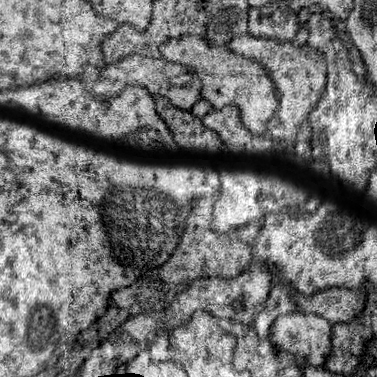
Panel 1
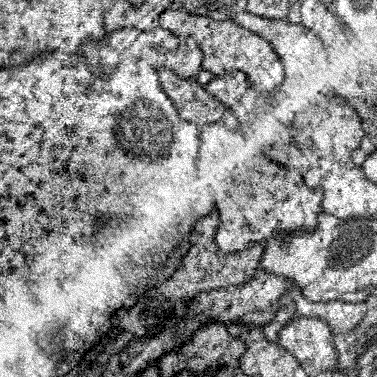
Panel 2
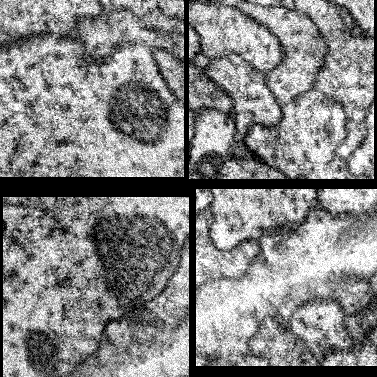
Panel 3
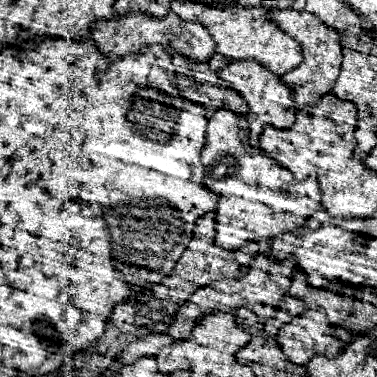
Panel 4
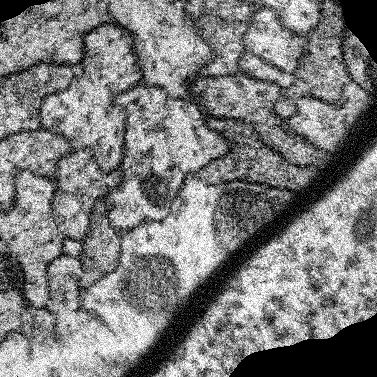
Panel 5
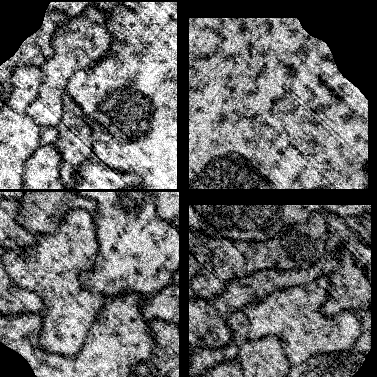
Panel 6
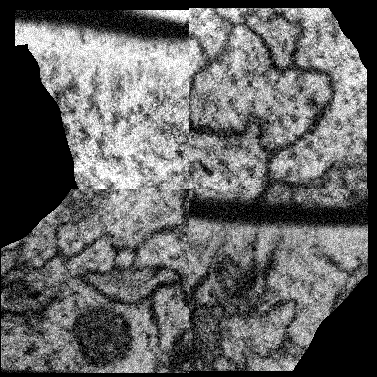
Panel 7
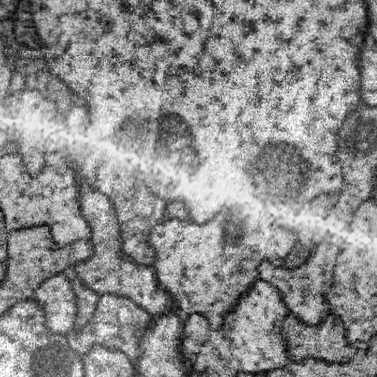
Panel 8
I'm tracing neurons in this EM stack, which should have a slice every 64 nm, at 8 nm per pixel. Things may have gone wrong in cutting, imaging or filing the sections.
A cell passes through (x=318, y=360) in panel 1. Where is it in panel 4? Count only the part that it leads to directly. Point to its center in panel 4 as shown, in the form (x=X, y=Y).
(x=311, y=335)

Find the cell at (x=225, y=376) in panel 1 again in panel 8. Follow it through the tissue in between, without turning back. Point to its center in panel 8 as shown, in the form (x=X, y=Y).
(x=51, y=199)

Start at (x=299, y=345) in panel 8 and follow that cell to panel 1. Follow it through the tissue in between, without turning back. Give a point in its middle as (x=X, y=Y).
(x=301, y=81)

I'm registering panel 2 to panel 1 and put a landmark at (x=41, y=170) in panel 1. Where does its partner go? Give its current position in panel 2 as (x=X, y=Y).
(x=26, y=209)

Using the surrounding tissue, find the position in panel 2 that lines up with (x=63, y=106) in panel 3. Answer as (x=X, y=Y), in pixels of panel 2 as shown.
(x=70, y=119)

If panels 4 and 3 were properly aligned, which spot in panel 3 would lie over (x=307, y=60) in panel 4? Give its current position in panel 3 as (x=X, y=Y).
(x=295, y=54)

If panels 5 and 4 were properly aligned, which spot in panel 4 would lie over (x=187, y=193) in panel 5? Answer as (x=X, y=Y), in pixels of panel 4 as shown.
(x=204, y=187)

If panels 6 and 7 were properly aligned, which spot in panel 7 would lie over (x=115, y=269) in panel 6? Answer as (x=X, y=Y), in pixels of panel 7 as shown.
(x=245, y=168)

